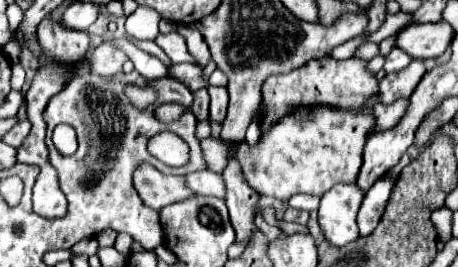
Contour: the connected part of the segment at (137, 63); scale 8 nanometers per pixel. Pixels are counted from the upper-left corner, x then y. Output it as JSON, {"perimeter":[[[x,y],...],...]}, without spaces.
{"perimeter":[[[112,40],[112,44],[116,44],[120,50],[124,50],[128,54],[128,58],[134,62],[134,68],[138,70],[138,74],[142,74],[148,82],[156,82],[160,78],[168,78],[168,68],[154,56],[150,56],[148,52],[136,48],[130,40]]]}

